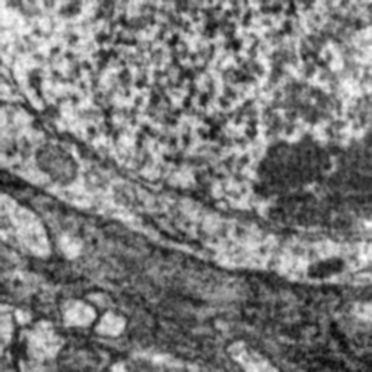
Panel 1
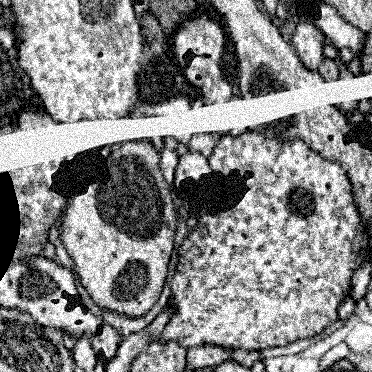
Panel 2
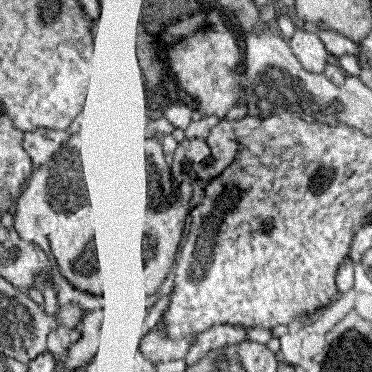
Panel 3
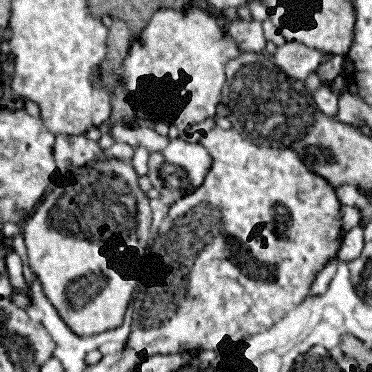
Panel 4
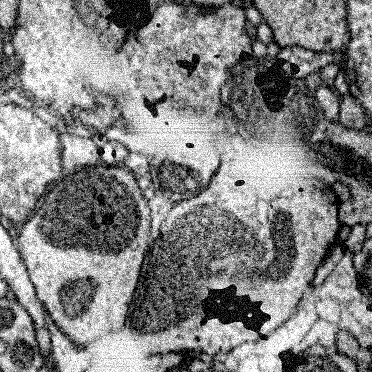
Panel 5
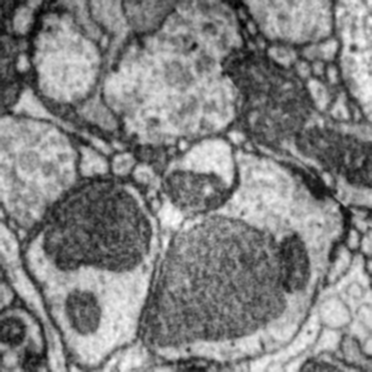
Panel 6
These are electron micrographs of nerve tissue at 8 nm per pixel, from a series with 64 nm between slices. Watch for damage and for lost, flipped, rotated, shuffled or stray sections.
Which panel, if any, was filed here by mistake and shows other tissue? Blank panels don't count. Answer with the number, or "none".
1

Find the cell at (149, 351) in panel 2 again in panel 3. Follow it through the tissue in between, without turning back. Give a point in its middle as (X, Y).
(159, 349)

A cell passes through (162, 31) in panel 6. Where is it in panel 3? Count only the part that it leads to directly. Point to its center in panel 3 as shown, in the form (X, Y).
(205, 55)

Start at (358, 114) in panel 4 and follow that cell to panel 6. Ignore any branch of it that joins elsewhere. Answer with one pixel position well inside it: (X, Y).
(339, 110)

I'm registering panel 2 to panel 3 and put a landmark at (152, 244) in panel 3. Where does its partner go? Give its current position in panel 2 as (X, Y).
(140, 278)

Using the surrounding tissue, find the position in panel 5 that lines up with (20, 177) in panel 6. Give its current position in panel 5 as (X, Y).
(10, 167)

